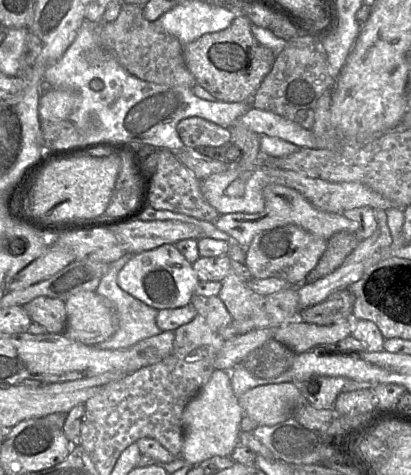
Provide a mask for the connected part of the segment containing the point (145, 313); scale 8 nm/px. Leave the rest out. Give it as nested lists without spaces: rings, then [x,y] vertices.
[[[125,253],[118,260],[111,262],[107,273],[102,277],[96,289],[96,292],[113,307],[119,319],[119,328],[114,335],[97,345],[101,349],[116,350],[129,348],[145,338],[155,336],[162,332],[156,324],[157,309],[134,298],[122,290],[117,283],[119,271],[133,257],[133,255],[135,254]]]

